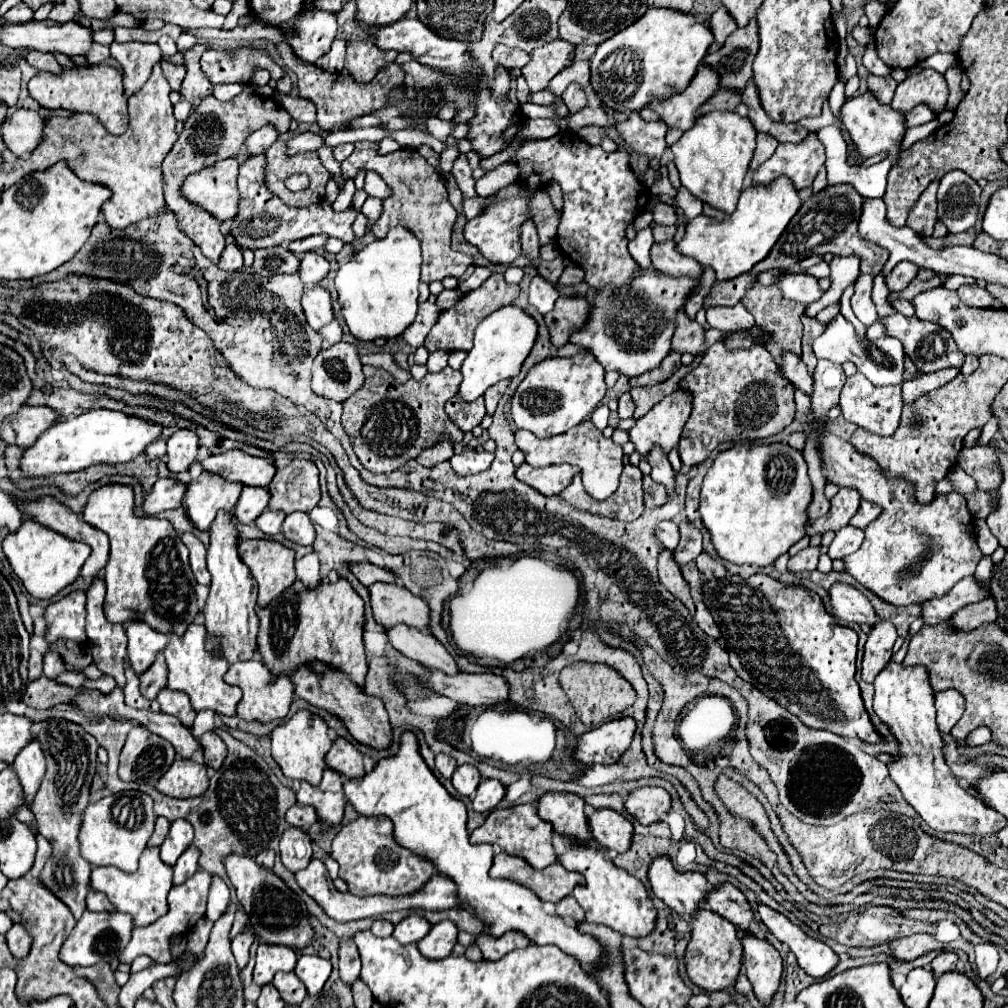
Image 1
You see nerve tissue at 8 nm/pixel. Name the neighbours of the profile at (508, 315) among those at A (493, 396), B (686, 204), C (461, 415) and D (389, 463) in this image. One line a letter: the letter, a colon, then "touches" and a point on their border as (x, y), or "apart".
A: touches (496, 383)
B: apart
C: touches (469, 401)
D: touches (460, 382)

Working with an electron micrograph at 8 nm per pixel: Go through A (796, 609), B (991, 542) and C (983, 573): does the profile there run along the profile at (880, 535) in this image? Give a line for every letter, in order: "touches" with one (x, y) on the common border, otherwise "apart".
A: apart
B: touches (976, 538)
C: touches (977, 564)

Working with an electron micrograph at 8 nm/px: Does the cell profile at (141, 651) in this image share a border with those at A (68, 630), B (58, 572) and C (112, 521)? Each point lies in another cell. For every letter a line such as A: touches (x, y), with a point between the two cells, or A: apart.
A: apart
B: apart
C: touches (149, 624)

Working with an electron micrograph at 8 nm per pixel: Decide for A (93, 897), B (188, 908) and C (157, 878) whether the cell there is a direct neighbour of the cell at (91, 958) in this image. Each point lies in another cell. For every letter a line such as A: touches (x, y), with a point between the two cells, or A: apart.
A: touches (99, 911)
B: touches (127, 943)
C: touches (127, 914)

